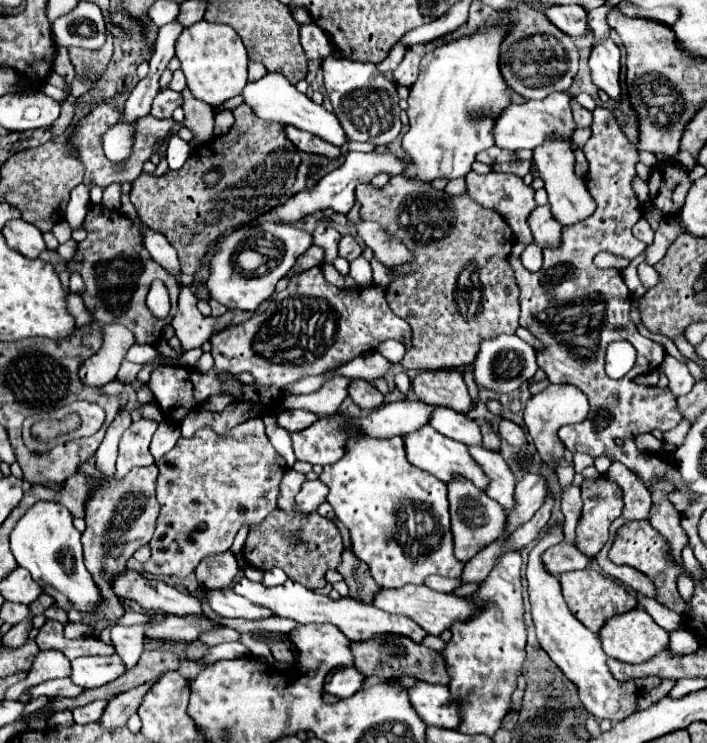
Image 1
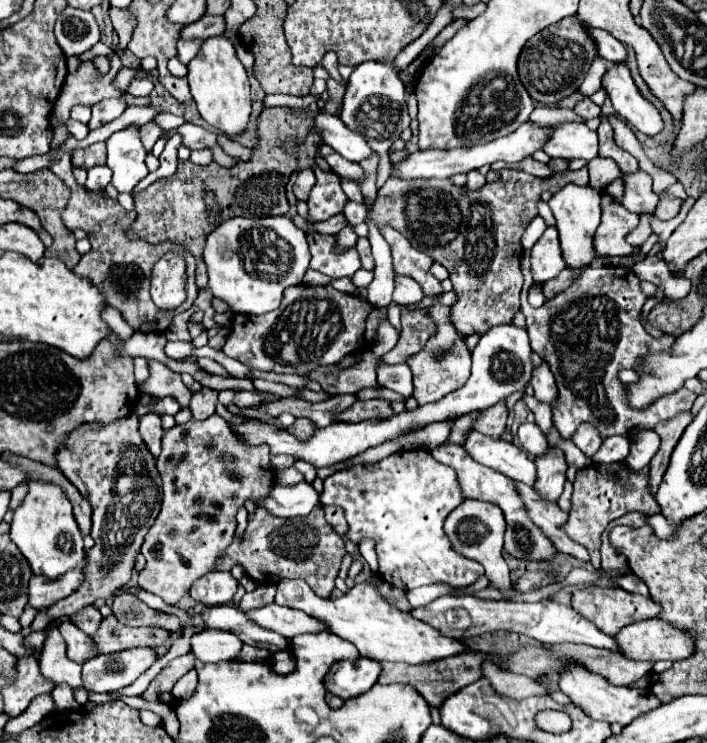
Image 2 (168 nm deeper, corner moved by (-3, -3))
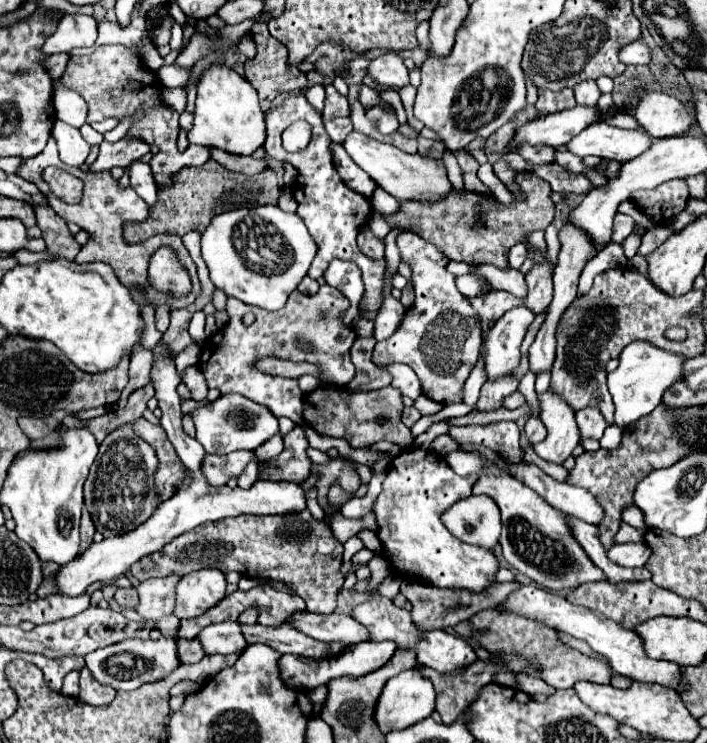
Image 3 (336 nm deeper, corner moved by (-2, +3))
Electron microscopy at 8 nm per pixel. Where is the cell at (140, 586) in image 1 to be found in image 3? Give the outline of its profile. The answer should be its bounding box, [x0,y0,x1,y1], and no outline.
[241,625,335,659]

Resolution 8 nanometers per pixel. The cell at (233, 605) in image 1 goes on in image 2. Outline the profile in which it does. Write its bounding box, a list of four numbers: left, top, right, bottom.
[246,603,326,639]

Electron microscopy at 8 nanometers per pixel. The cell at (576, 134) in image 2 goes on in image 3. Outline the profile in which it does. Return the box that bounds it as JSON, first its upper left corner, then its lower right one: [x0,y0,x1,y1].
[567,123,651,163]

